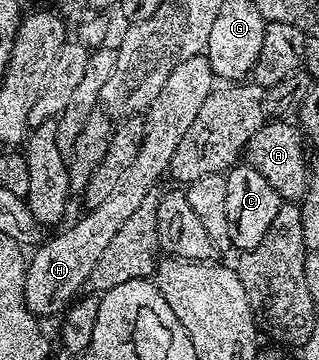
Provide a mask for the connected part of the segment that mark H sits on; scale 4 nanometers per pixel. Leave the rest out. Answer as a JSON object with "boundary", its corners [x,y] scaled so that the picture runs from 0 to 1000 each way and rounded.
{"boundary":[[[649,153],[583,161],[583,172],[558,172],[558,183],[533,194],[533,217],[520,217],[495,272],[483,272],[476,292],[458,303],[451,364],[439,381],[439,403],[426,408],[426,436],[420,450],[408,450],[395,483],[370,494],[370,517],[304,578],[273,592],[279,600],[266,611],[157,658],[138,681],[129,675],[110,692],[116,700],[85,725],[75,836],[103,881],[185,881],[241,831],[273,764],[317,714],[320,694],[332,692],[357,650],[392,625],[395,606],[433,581],[445,556],[480,536],[476,519],[498,506],[502,486],[511,478],[517,486],[536,469],[558,394],[571,394],[583,361],[596,361],[608,328],[621,328],[621,306],[633,306],[633,283],[646,283],[668,242],[671,208]]]}

